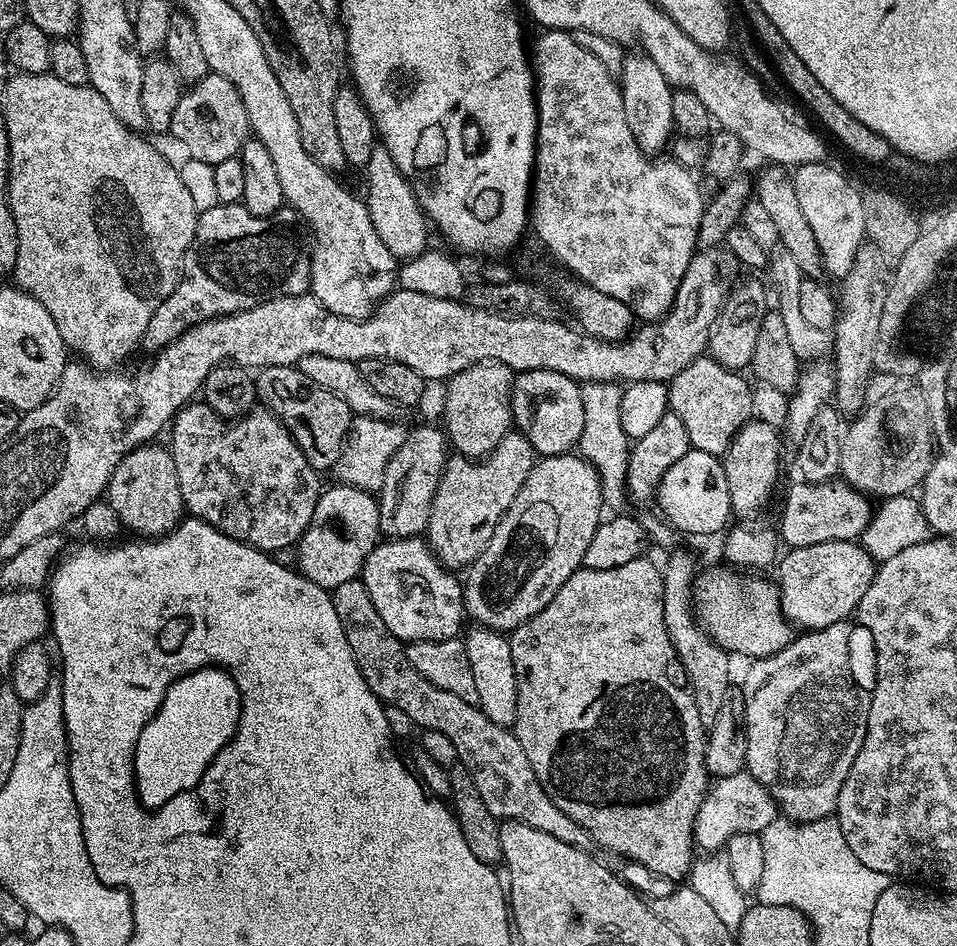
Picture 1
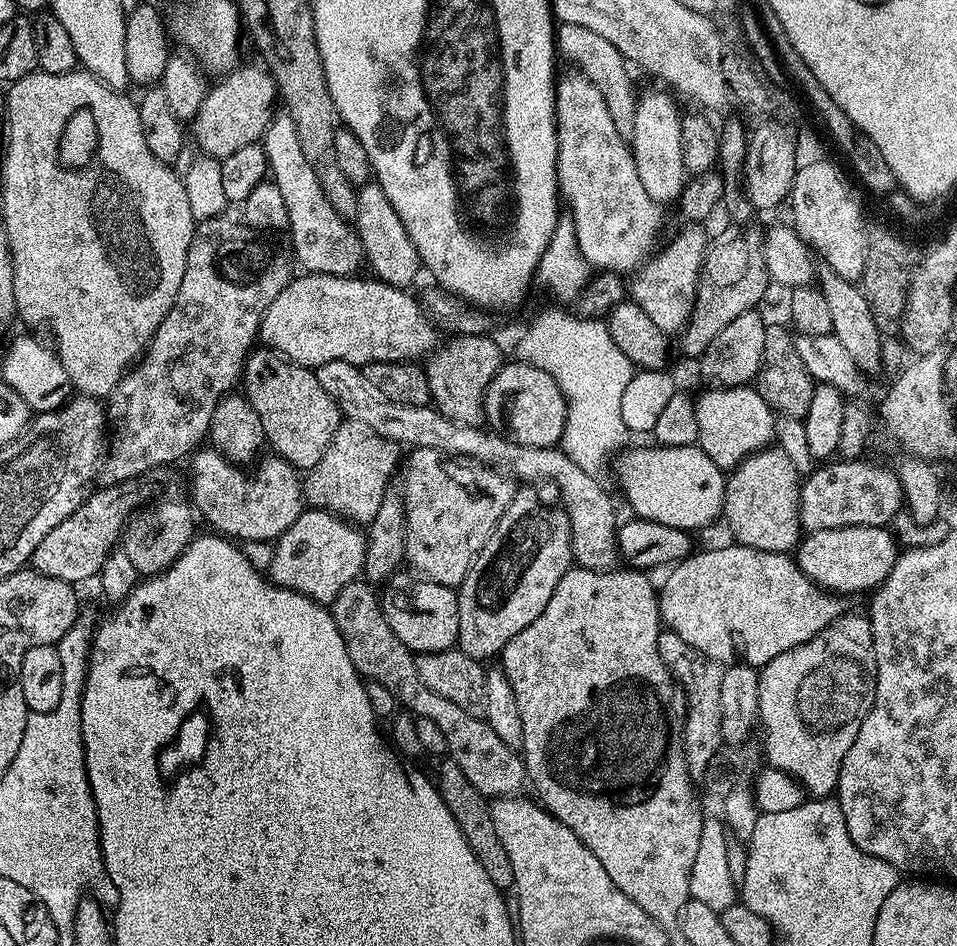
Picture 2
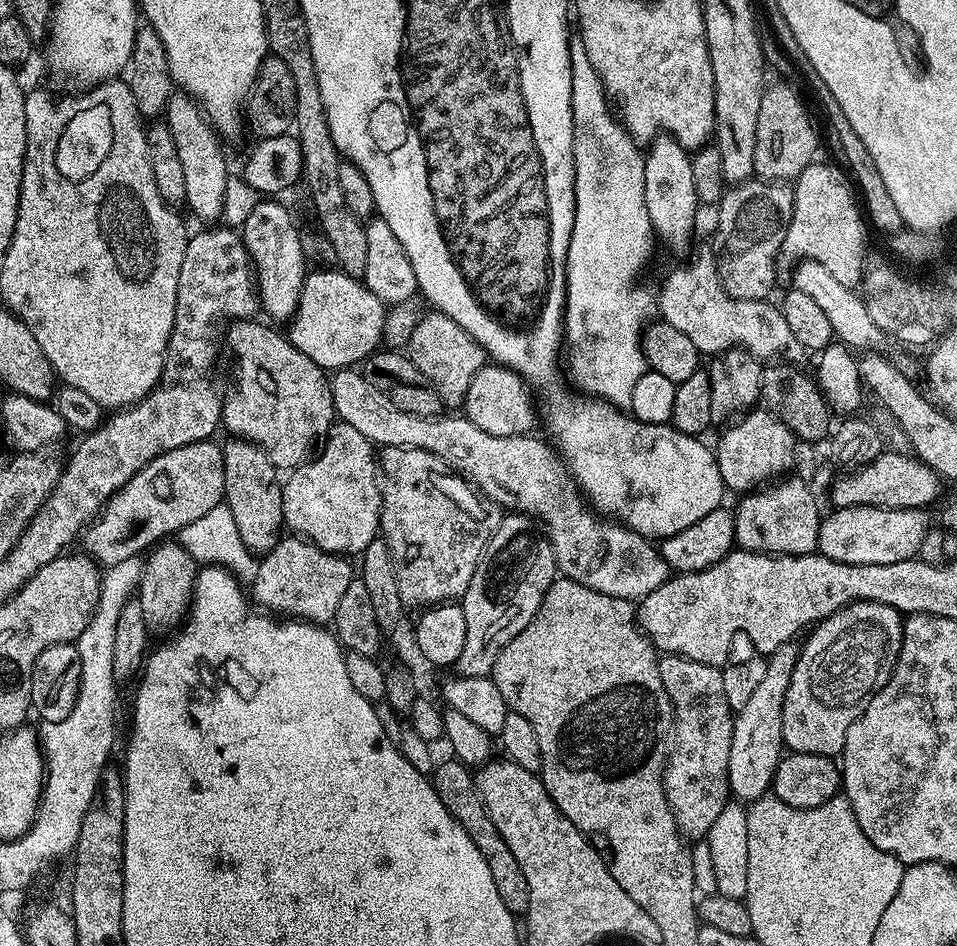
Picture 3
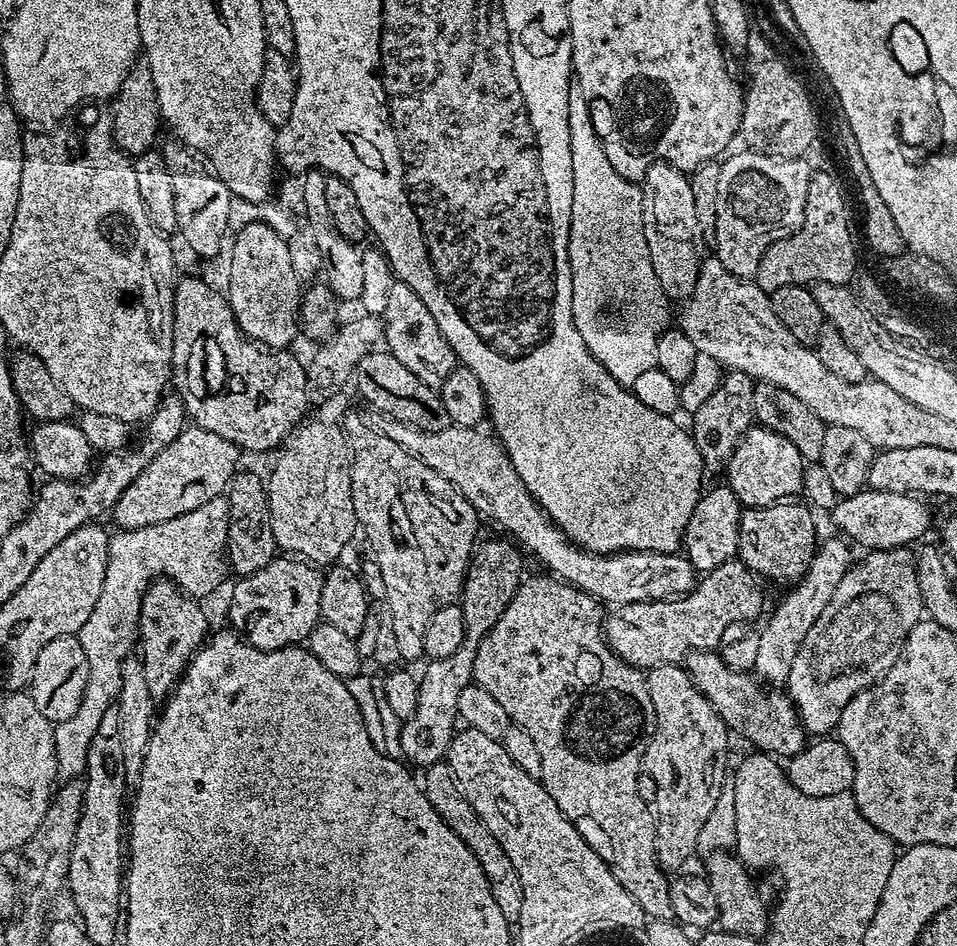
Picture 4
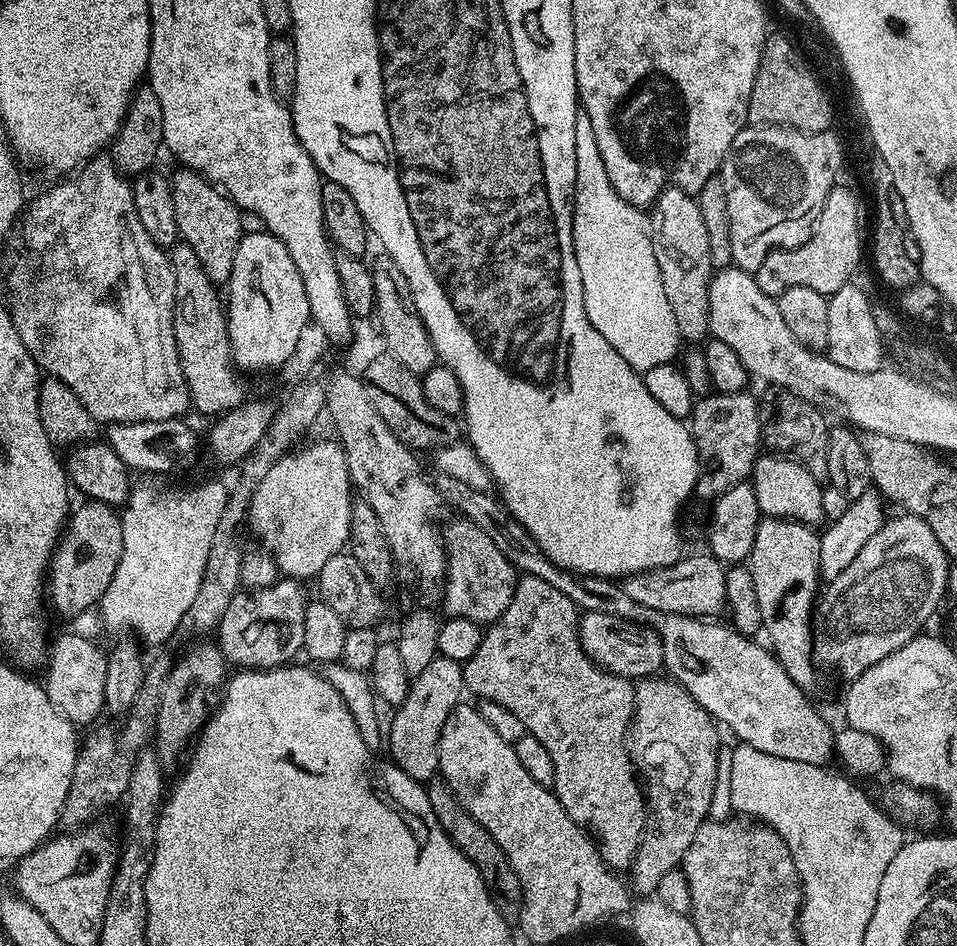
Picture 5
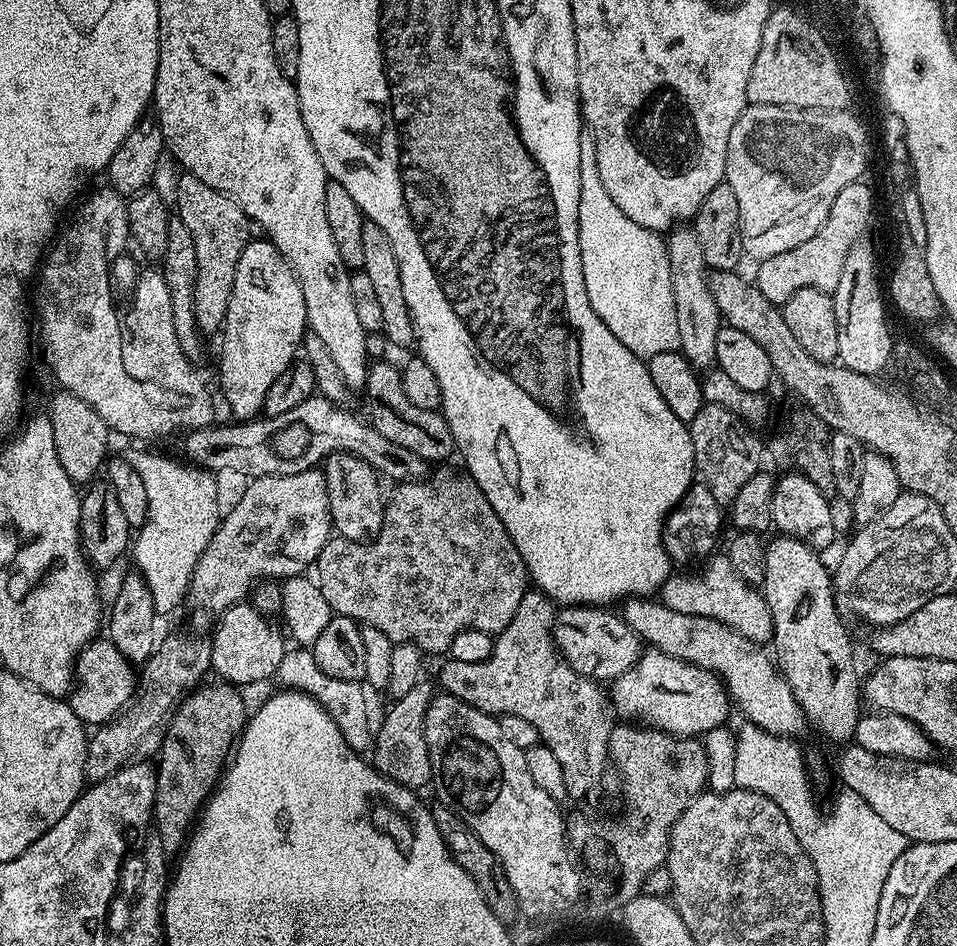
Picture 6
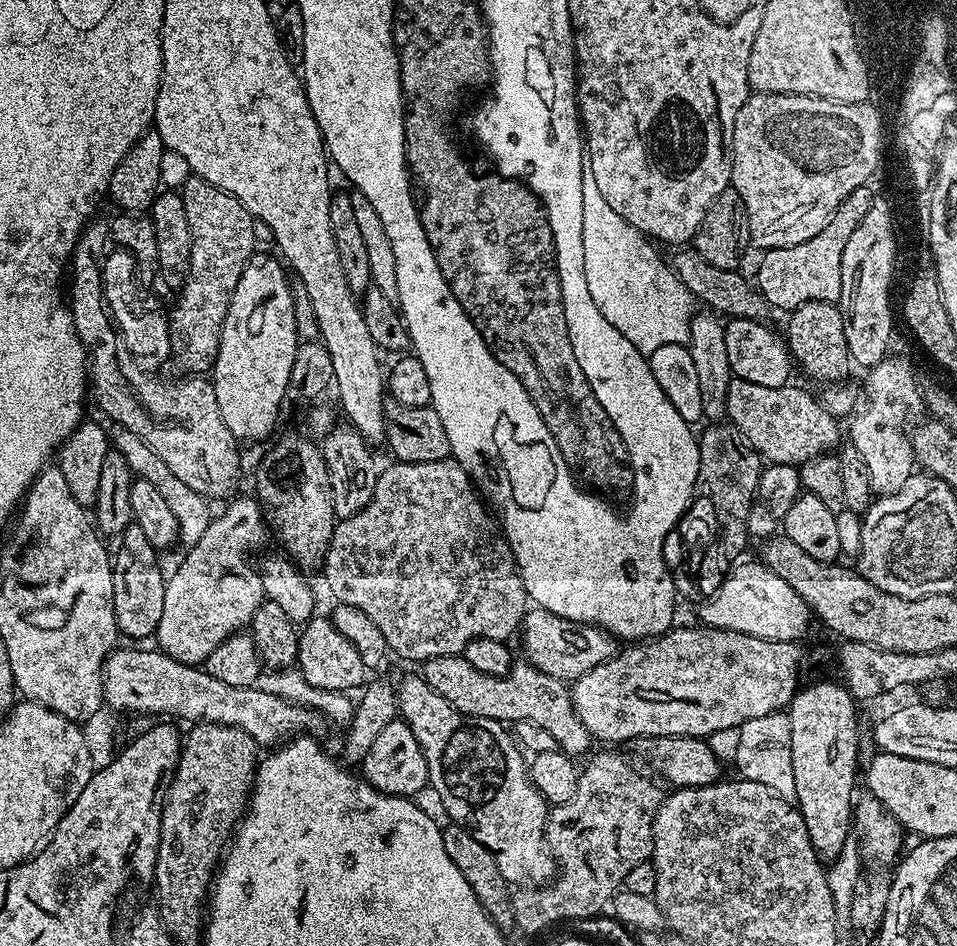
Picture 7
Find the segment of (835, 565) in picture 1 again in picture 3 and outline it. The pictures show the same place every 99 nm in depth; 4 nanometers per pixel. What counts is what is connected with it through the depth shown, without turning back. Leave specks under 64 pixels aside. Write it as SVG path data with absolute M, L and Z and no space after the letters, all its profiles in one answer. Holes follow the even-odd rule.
M850 506L838 508L828 513L820 521L818 542L819 555L834 562L853 564L854 566L886 566L890 562L902 562L913 559L922 546L923 534L930 527L928 512L923 508L879 508L878 506Z

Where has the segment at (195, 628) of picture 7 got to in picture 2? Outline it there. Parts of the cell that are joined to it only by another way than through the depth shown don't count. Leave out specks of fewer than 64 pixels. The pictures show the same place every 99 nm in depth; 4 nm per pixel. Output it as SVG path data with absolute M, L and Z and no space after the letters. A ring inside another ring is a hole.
M345 419L338 426L322 462L303 477L304 498L311 507L342 516L357 525L367 526L382 506L382 494L393 483L392 471L401 463L401 445L382 438L362 422Z

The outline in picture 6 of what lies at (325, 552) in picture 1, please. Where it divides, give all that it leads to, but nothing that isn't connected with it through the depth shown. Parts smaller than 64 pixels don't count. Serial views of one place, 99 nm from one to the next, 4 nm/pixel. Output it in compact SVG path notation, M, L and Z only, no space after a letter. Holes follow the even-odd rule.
M251 602L231 604L228 609L219 613L220 625L216 633L211 633L212 667L221 681L237 686L244 684L260 684L263 680L271 681L276 675L279 663L286 651L286 636L279 628L272 625L273 621L258 611Z

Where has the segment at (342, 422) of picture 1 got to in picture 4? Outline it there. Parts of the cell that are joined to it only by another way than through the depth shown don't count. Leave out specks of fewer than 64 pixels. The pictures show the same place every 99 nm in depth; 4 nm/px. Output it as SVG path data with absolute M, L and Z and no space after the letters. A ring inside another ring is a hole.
M183 276L176 280L172 307L171 383L184 401L191 423L230 439L245 453L268 452L276 447L279 449L307 417L304 415L308 412L310 377L305 365L300 365L299 358L291 356L291 351L266 348L246 335L223 291L215 292L206 281L196 276Z

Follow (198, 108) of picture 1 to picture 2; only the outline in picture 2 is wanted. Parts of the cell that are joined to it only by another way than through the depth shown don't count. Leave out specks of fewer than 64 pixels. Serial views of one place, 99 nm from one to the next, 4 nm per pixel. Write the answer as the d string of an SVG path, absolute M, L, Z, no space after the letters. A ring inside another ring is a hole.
M238 66L209 87L208 94L190 124L190 132L203 155L223 160L245 146L259 143L272 124L280 98L276 79L265 67Z

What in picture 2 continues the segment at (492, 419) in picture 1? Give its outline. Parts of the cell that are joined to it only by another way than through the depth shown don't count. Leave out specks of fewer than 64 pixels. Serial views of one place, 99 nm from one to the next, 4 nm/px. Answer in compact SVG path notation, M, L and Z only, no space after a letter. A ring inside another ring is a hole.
M453 335L449 344L441 343L426 360L428 395L437 412L471 428L485 423L484 395L494 374L505 363L497 342L491 336Z

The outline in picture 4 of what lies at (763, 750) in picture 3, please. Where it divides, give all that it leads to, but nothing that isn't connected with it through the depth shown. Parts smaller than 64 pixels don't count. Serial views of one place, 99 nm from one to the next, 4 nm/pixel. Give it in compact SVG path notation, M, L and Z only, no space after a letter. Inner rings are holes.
M836 534L817 547L804 577L796 581L789 591L793 592L777 606L768 625L758 632L758 658L754 670L761 681L769 680L772 686L787 685L790 670L794 670L794 658L798 658L800 648L812 633L813 626L822 619L826 605L830 603L830 598L834 598L834 590L838 590L838 582L842 582L842 578L852 568L852 551L853 545Z

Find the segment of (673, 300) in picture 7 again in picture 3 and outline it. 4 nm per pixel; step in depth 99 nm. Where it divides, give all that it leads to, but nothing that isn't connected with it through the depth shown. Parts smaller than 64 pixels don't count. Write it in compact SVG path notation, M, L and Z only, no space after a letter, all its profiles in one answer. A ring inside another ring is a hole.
M579 42L573 43L568 49L570 62L572 63L572 121L574 122L574 138L572 139L572 157L576 163L576 213L574 214L574 226L568 243L568 260L564 263L564 326L562 329L562 344L568 347L568 368L572 371L572 380L581 388L581 393L592 398L599 398L613 406L627 405L630 394L634 394L634 385L638 378L649 371L648 363L644 360L644 351L640 348L642 333L649 323L651 312L655 313L658 308L658 300L643 288L636 284L644 263L648 260L648 247L654 244L654 233L652 223L646 210L646 174L644 173L643 151L639 152L637 141L632 139L632 133L620 123L610 107L609 97L604 94L604 87L594 70L590 66L590 58L586 58L586 50Z

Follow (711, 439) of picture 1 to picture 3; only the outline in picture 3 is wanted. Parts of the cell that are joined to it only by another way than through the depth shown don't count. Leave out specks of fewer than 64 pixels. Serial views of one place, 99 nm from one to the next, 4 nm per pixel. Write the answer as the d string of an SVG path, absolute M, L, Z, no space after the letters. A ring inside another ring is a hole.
M749 410L743 413L739 419L732 422L737 424L729 423L729 428L721 434L720 441L714 444L718 470L729 493L747 494L783 477L792 468L796 437L774 413L767 410L756 411Z

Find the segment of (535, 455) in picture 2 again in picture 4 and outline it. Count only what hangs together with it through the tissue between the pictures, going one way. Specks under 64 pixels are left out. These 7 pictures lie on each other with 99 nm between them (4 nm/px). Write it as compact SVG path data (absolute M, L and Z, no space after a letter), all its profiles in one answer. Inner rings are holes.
M385 419L382 431L388 438L398 442L410 454L414 454L430 470L442 474L455 488L471 502L477 510L483 509L483 504L488 507L488 512L505 528L507 535L513 541L519 542L529 553L534 552L538 559L545 564L547 571L563 580L565 584L572 584L578 590L590 594L608 606L619 606L630 602L654 602L655 600L674 600L691 592L698 583L698 573L695 566L689 562L687 556L676 552L588 552L579 548L568 535L559 528L551 518L544 513L544 508L536 501L524 485L518 470L514 468L508 457L508 451L495 435L474 428L457 428L455 426L437 432L423 432L414 426L406 426L406 422Z

